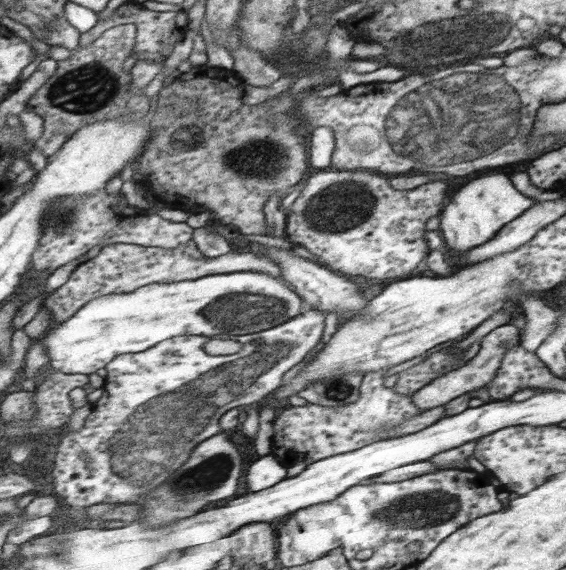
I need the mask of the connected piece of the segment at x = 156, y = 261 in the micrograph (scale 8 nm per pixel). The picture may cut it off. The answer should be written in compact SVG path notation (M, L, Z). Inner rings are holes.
M194 240L179 245L173 249L141 246L138 244L111 244L101 248L99 254L89 259L72 272L69 282L61 286L53 296L47 298L47 308L53 310L59 324L69 321L79 309L92 301L93 298L108 296L109 294L130 294L143 286L157 283L181 282L190 279L209 277L213 274L234 274L237 272L253 272L269 274L273 278L280 278L285 287L292 289L281 275L281 266L269 256L259 256L253 250L243 252L229 252L217 258L208 258L199 250Z

